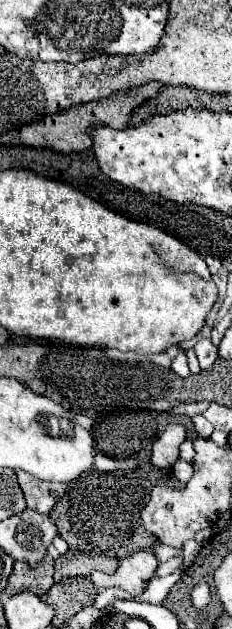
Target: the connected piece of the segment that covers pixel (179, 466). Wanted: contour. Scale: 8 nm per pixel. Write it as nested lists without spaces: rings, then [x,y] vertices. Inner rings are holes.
[[[177,460],[177,462],[173,464],[173,474],[175,474],[175,478],[177,478],[179,482],[189,482],[189,478],[193,476],[193,468],[191,468],[189,462]]]

